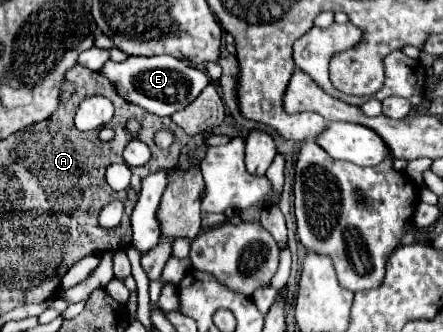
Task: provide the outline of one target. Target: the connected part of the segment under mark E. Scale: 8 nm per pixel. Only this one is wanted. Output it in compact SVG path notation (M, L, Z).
M129 56L125 62L107 62L101 70L117 88L117 92L145 108L151 114L157 116L171 116L177 110L183 110L193 102L193 96L199 96L201 90L209 84L209 78L205 72L191 68L183 60L177 60L173 56L151 56L151 58L139 58L139 56Z

